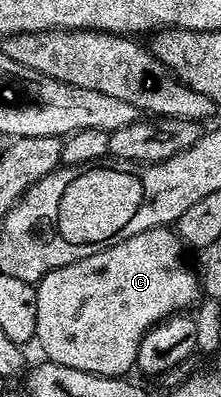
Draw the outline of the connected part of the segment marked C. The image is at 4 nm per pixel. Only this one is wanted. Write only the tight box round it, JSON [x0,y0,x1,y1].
[34,226,200,376]

